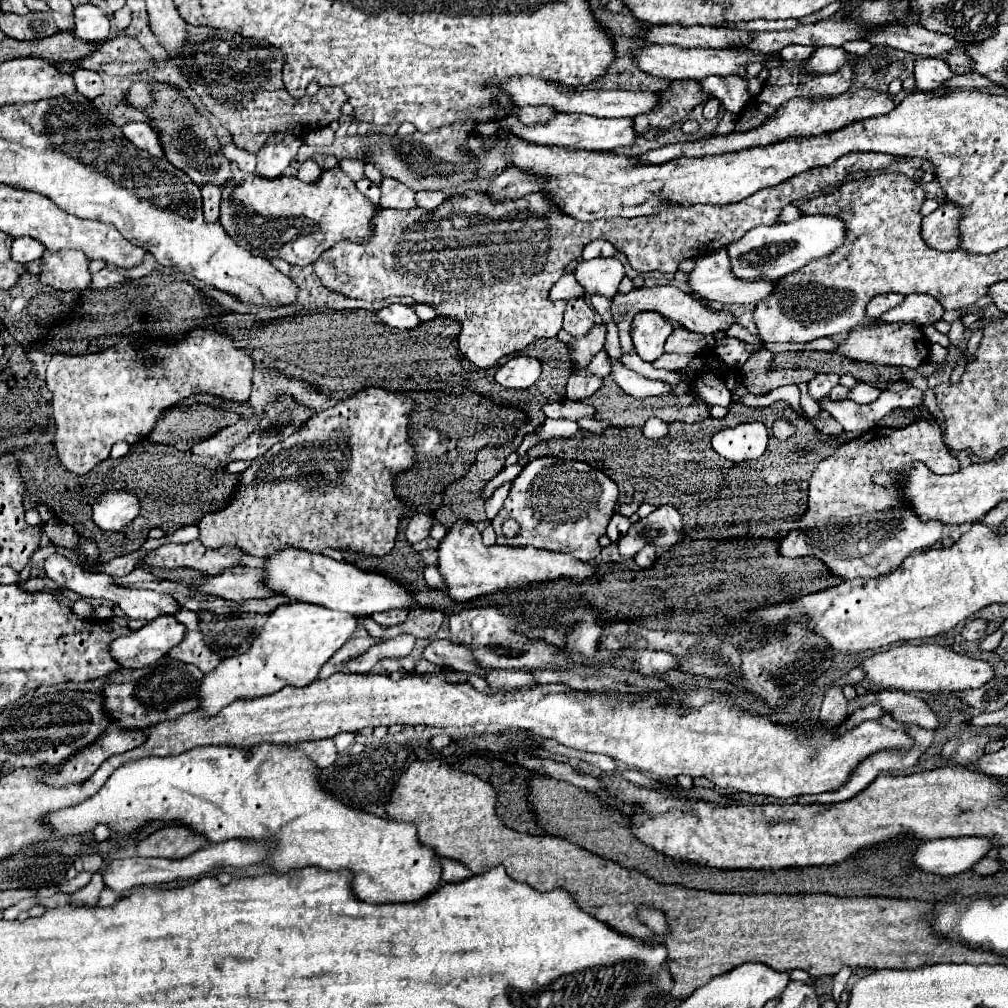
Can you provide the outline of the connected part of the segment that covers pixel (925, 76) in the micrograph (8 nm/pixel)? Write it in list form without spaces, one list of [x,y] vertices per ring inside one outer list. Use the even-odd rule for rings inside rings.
[[[920,59],[914,65],[914,77],[916,77],[916,87],[918,91],[924,93],[932,93],[932,91],[940,91],[944,89],[944,83],[952,77],[956,77],[954,71],[950,71],[946,61],[940,59]]]

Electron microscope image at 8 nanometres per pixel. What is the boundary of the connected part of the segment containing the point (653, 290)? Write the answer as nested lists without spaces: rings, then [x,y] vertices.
[[[664,285],[664,287],[640,287],[640,289],[632,289],[626,295],[616,293],[612,297],[610,311],[612,311],[612,317],[614,317],[614,321],[618,325],[618,331],[620,331],[622,355],[628,355],[630,351],[634,351],[632,341],[630,341],[630,323],[632,323],[632,319],[634,319],[636,313],[646,311],[646,309],[658,309],[658,313],[662,313],[664,317],[672,317],[676,323],[680,323],[688,331],[696,331],[696,333],[704,333],[704,335],[710,335],[714,331],[724,331],[728,325],[734,323],[734,317],[730,313],[726,313],[726,311],[714,311],[714,309],[704,309],[688,293],[682,293],[680,289],[676,289],[672,285]]]

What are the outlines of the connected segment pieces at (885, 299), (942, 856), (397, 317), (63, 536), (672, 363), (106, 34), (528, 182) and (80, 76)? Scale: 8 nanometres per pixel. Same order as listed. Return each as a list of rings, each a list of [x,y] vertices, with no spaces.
[[[884,293],[884,295],[876,295],[870,303],[868,303],[868,309],[866,309],[866,315],[870,319],[878,319],[880,315],[884,315],[886,311],[890,311],[890,307],[896,307],[898,303],[902,303],[904,295],[900,293]]]
[[[958,837],[920,843],[912,853],[912,865],[934,875],[956,875],[968,871],[992,849],[990,839]]]
[[[388,305],[374,311],[374,315],[382,319],[386,325],[396,327],[396,329],[412,329],[420,325],[420,319],[416,317],[416,313],[406,305]]]
[[[58,519],[46,521],[46,535],[50,537],[52,545],[62,545],[62,547],[68,547],[68,549],[76,551],[78,533],[68,523],[62,523]]]
[[[664,353],[656,361],[652,361],[652,365],[658,367],[658,369],[670,369],[670,371],[674,369],[674,371],[678,371],[678,369],[684,369],[692,359],[694,359],[694,355],[668,355],[668,353]]]
[[[82,3],[74,5],[74,35],[82,41],[108,41],[110,39],[110,21],[106,13],[92,5],[92,3]]]
[[[508,167],[504,173],[500,173],[492,185],[486,189],[486,193],[494,199],[494,201],[502,201],[502,199],[518,199],[524,197],[526,193],[534,193],[534,191],[542,191],[548,185],[548,177],[536,177],[536,175],[528,175],[516,167]]]
[[[76,67],[72,71],[72,77],[76,79],[76,87],[78,93],[86,95],[86,97],[100,97],[104,93],[104,85],[102,85],[102,77],[98,71],[90,71],[90,69],[82,69]]]

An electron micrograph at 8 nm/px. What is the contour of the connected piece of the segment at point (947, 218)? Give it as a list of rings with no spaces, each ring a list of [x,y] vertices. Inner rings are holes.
[[[942,203],[932,215],[922,219],[924,241],[938,251],[958,249],[958,207]]]

